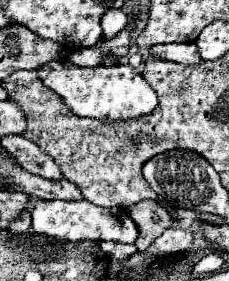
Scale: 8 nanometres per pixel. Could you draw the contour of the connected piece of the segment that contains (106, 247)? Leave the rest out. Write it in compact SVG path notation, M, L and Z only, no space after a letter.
M111 241L99 243L99 249L117 261L123 261L135 253L135 245L121 245L121 243L111 243Z

